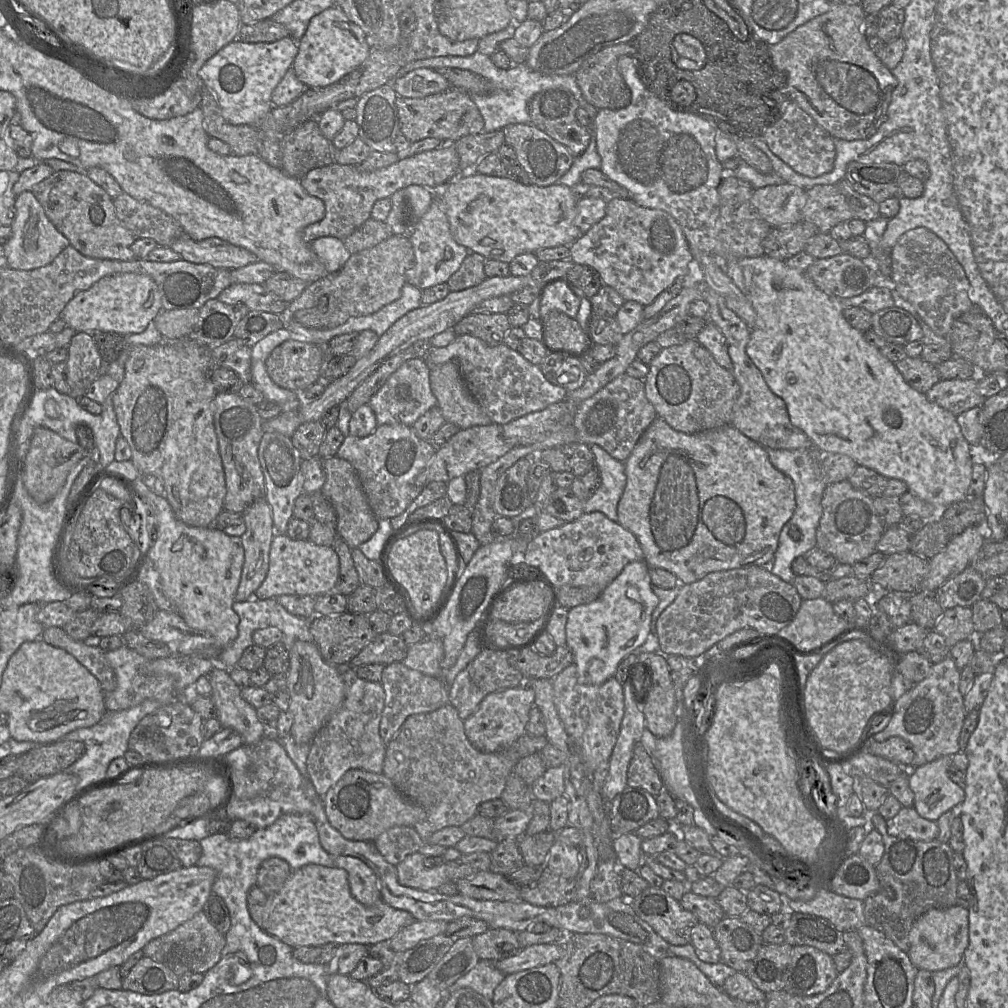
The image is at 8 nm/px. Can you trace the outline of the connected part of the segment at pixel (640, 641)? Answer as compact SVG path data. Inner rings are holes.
M639 560L627 564L596 600L568 610L566 645L573 654L578 681L581 684L600 685L604 683L615 675L616 669L624 657L650 646L651 618L658 603L659 598L652 589L650 568L644 560Z

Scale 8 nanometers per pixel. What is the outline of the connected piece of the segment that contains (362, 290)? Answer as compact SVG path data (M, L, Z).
M392 235L379 244L351 254L339 271L311 282L286 307L286 320L313 329L333 328L348 319L374 313L398 299L406 272L414 263L409 235Z

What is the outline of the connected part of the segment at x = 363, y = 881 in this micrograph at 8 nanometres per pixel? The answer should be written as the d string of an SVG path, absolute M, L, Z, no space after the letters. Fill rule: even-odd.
M339 855L334 857L334 865L344 869L353 897L365 906L371 906L382 899L374 871L359 858Z

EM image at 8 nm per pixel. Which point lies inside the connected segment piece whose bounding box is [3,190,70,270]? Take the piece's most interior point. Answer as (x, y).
(35, 242)

